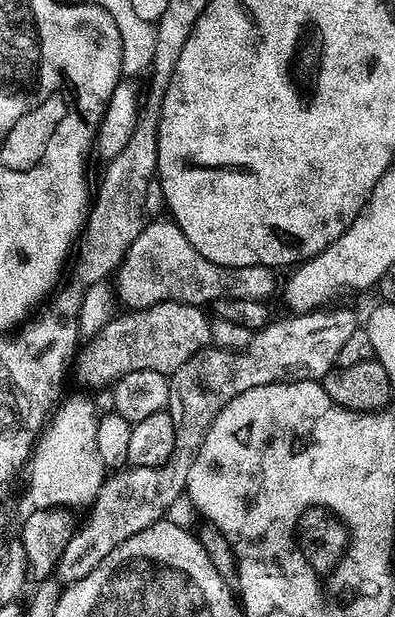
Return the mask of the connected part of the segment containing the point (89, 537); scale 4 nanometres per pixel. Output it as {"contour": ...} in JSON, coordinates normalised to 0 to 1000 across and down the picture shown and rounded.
{"contour":[[[825,498],[813,504],[734,511],[727,520],[686,519],[666,533],[651,535],[633,553],[633,579],[600,579],[572,566],[529,564],[506,572],[466,596],[448,598],[430,611],[430,653],[425,668],[435,686],[446,692],[446,724],[435,737],[405,757],[377,760],[375,757],[322,759],[316,763],[289,763],[266,775],[251,799],[241,804],[235,817],[225,820],[228,833],[218,838],[208,857],[175,865],[159,896],[149,903],[142,921],[142,934],[159,945],[195,945],[213,938],[235,922],[253,919],[294,887],[316,883],[324,874],[352,869],[385,848],[413,843],[420,831],[451,810],[463,810],[476,783],[476,770],[486,763],[486,750],[537,692],[567,665],[603,640],[623,634],[638,634],[638,627],[668,627],[711,618],[803,618],[835,606],[835,600],[856,588],[856,577],[868,558],[911,530],[906,514],[886,501],[846,501]]]}

